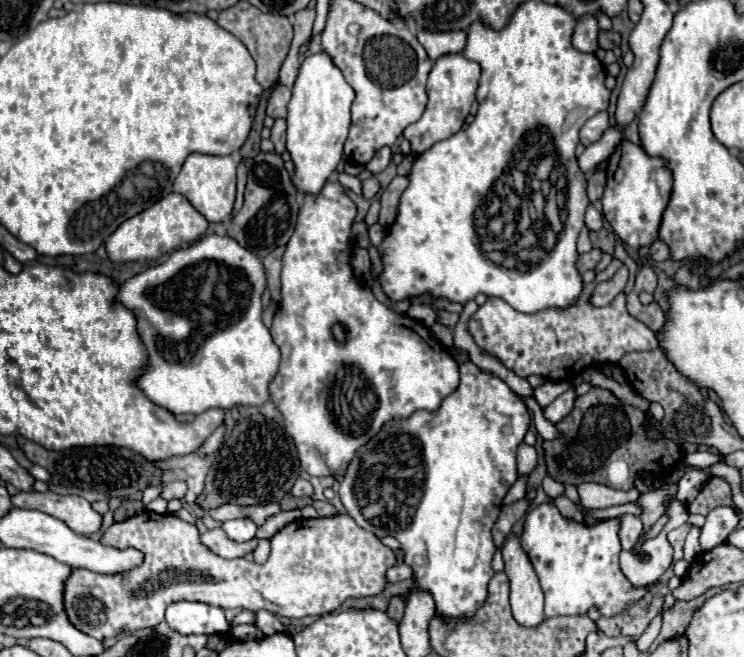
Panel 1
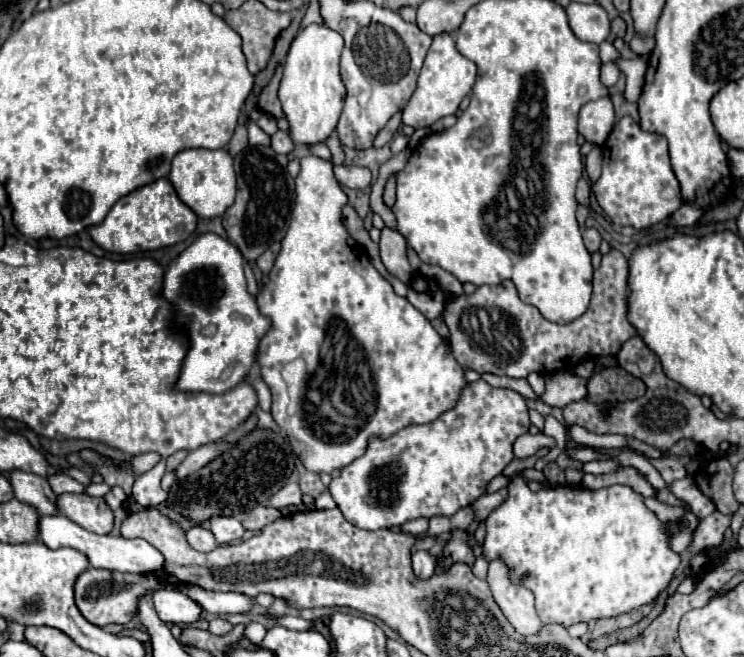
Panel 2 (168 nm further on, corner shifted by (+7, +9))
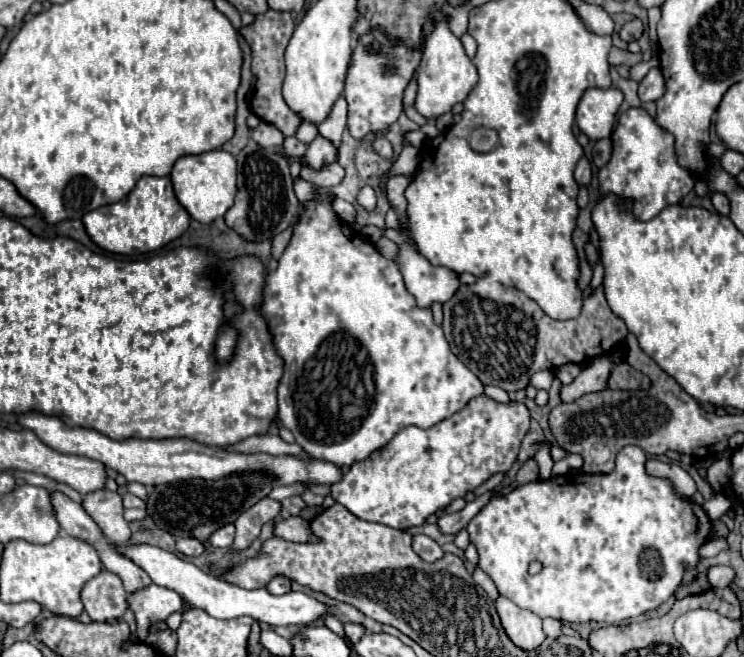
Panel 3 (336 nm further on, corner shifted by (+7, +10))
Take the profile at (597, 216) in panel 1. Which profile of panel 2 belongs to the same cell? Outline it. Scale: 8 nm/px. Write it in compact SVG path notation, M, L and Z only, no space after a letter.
M581 178L577 184L577 202L589 208L589 194L591 194L591 186L589 186L587 178Z

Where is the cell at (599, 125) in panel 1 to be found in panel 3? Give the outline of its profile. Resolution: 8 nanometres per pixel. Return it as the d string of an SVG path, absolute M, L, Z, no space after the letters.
M589 87L577 105L575 123L593 141L611 137L621 103L623 103L621 89Z

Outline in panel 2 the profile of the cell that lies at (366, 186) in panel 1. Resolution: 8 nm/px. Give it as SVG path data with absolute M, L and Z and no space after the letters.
M335 166L335 178L339 180L341 186L353 188L353 190L363 190L371 182L371 172L369 168L361 166Z

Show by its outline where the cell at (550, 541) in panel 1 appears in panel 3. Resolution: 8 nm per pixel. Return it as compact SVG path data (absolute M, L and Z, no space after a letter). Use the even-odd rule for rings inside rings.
M627 445L625 449L621 449L617 453L617 461L615 461L615 469L611 473L595 473L595 475L587 475L587 473L567 473L561 477L551 477L547 481L535 481L535 483L527 483L517 487L515 491L511 491L505 497L493 497L475 517L475 527L473 527L473 519L467 525L469 531L469 539L475 545L477 553L479 553L479 567L495 581L499 593L507 599L511 599L515 605L519 605L521 609L529 609L539 617L553 617L559 621L567 621L567 623L587 623L587 621L605 621L605 623L619 623L625 619L635 619L647 611L657 609L661 603L665 603L675 589L681 585L683 573L685 573L685 565L693 565L693 569L697 569L701 555L699 555L699 547L709 541L711 537L711 519L707 517L707 513L703 511L701 505L681 497L675 493L673 485L669 479L665 477L653 477L647 475L645 471L645 463L647 463L647 455L641 447L635 445ZM647 549L655 549L659 553L657 561L651 561L651 565L647 565L643 561L643 553ZM531 561L541 561L543 563L543 571L537 575L529 575L527 567Z

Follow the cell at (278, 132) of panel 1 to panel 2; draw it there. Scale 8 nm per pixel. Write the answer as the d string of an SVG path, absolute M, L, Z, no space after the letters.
M277 130L277 132L271 136L271 146L273 146L273 150L277 150L277 154L289 154L289 152L295 148L293 140L291 140L289 134L283 132L283 130Z

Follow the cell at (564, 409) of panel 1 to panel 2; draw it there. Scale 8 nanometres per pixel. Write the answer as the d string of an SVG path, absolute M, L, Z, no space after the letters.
M569 372L547 374L541 400L553 408L565 408L571 402L579 402L585 398L585 384L585 378L573 376Z

